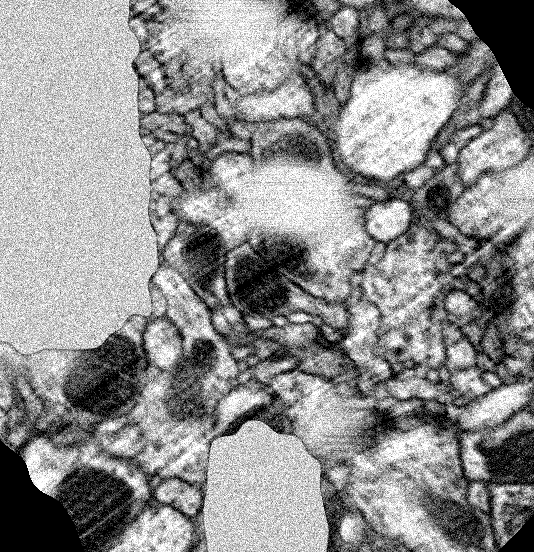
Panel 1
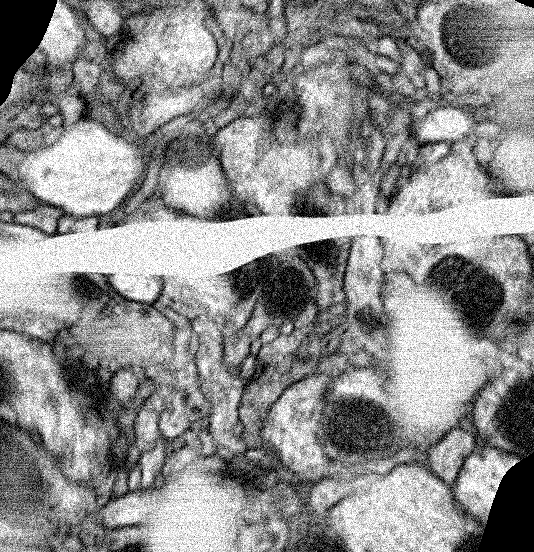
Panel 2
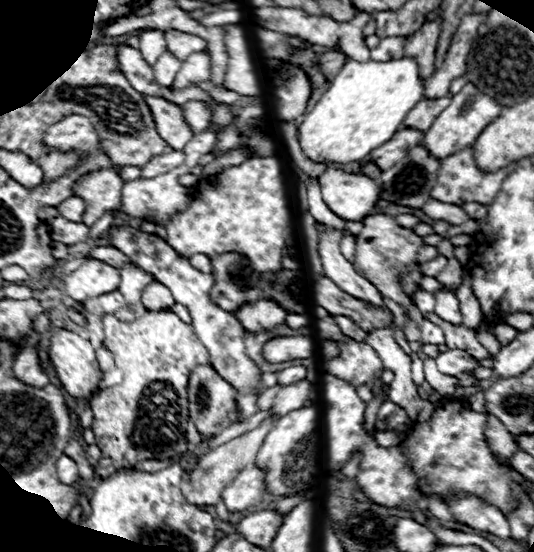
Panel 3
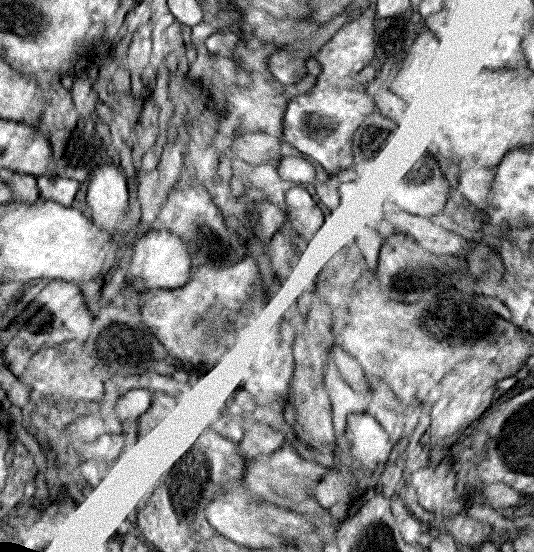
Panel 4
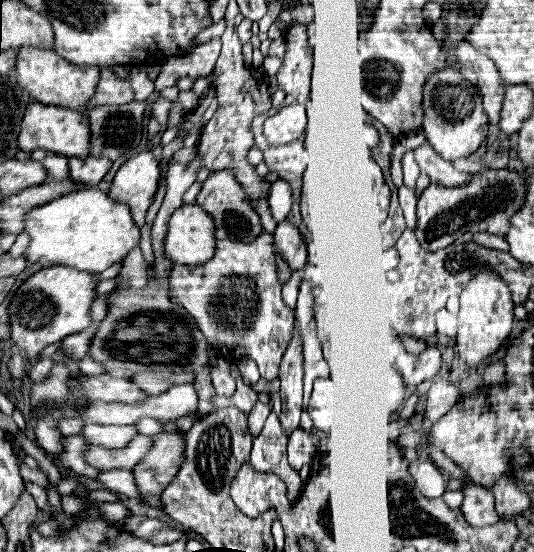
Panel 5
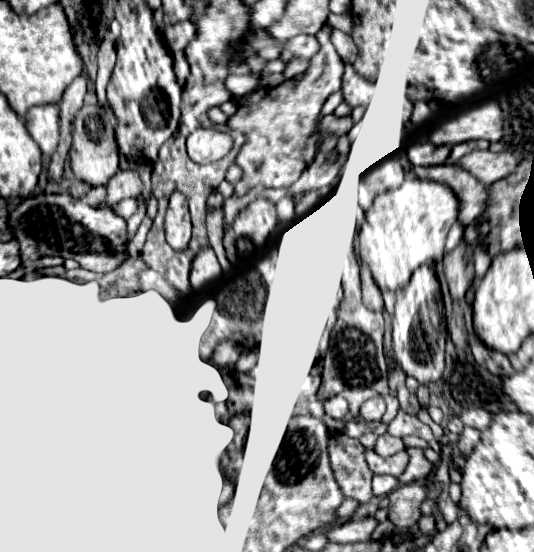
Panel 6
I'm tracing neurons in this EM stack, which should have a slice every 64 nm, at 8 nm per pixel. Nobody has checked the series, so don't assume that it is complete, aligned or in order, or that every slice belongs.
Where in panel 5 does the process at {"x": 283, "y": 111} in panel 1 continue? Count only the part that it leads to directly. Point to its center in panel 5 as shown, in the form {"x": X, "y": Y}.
{"x": 46, "y": 303}

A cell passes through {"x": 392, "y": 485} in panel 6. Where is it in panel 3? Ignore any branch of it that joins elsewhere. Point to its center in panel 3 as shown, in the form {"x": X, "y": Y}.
{"x": 153, "y": 44}

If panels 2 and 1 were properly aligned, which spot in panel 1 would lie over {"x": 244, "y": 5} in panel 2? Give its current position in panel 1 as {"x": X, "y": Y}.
{"x": 186, "y": 57}

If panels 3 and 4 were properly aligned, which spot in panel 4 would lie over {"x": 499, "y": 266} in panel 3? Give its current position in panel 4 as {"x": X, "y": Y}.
{"x": 93, "y": 23}

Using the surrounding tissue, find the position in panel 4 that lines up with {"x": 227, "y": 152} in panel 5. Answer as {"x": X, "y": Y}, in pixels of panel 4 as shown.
{"x": 189, "y": 170}

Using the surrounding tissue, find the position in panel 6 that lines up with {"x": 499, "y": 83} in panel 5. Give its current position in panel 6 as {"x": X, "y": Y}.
{"x": 61, "y": 108}

